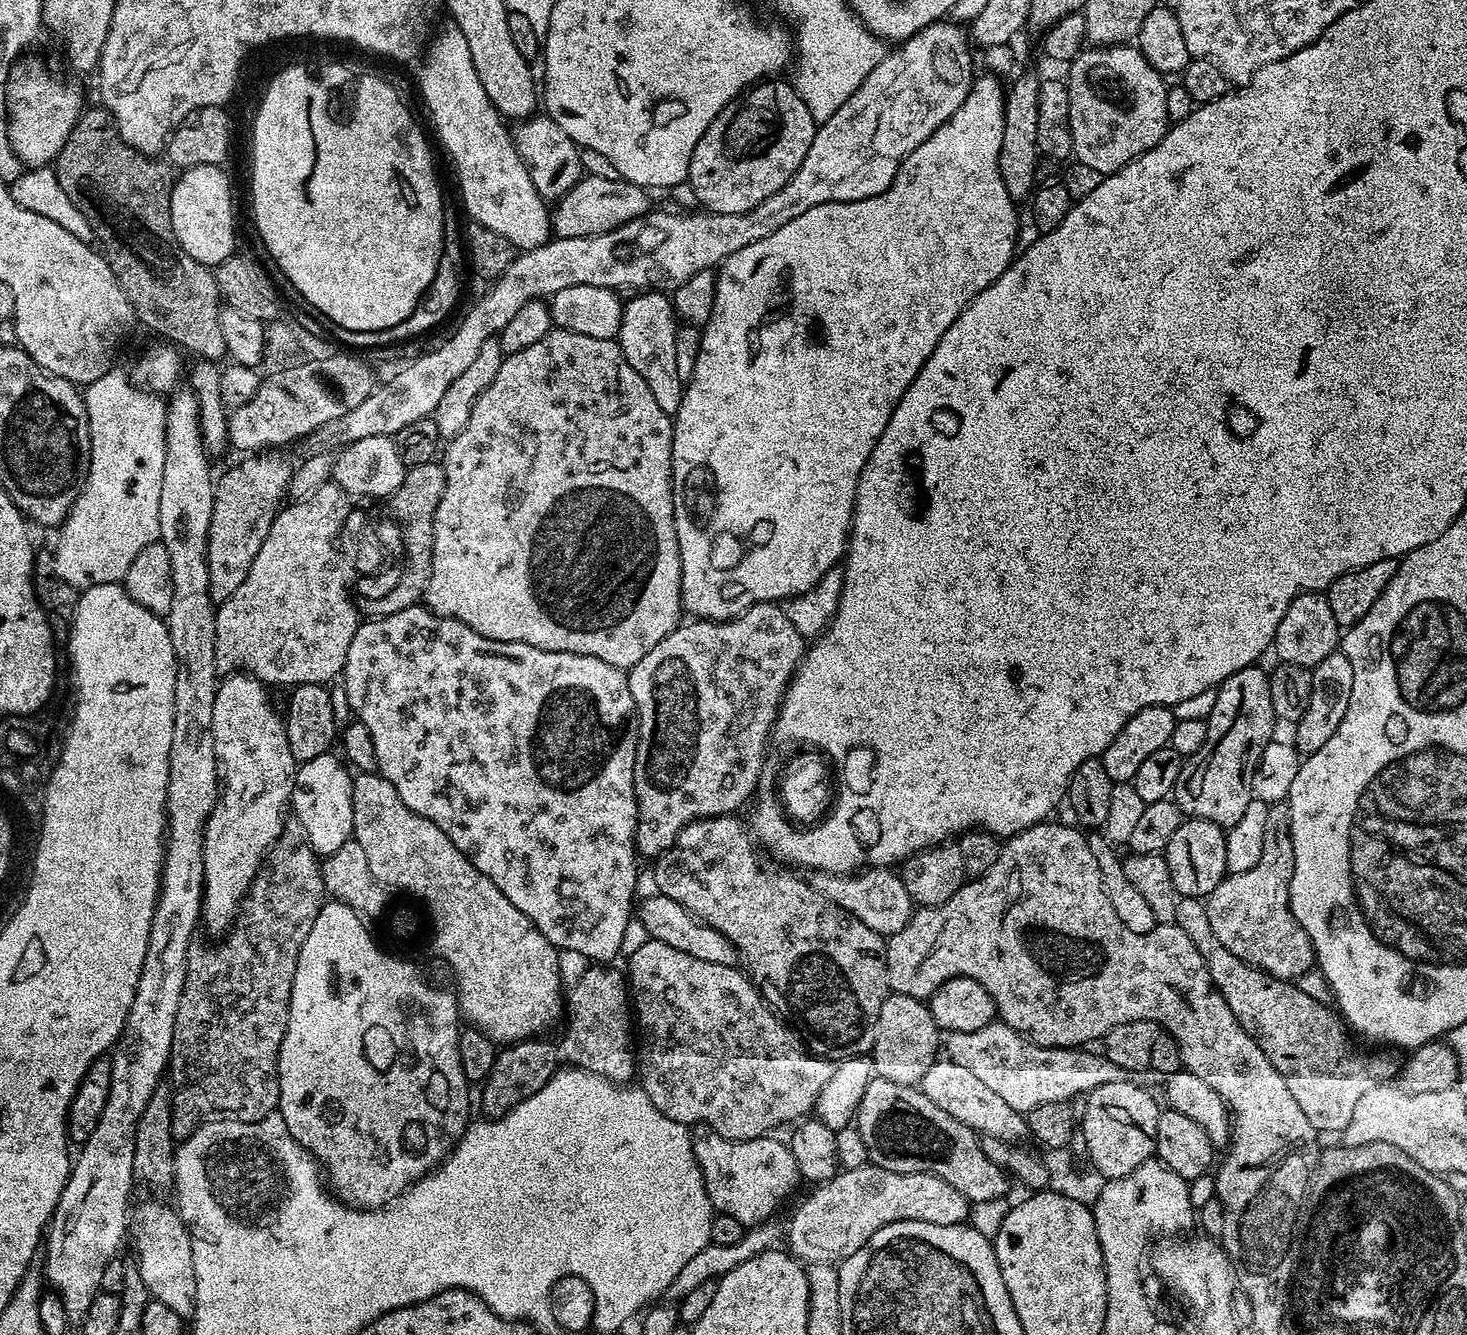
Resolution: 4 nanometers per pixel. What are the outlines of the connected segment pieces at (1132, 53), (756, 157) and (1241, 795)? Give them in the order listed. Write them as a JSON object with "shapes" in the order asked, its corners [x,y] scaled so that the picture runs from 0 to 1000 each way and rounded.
{"shapes":[[[[753,34],[749,37],[738,37],[727,51],[731,117],[736,122],[757,130],[792,106],[798,95],[795,85],[797,64],[781,46],[776,36]]],[[[524,58],[515,61],[499,75],[481,94],[481,100],[476,103],[476,109],[473,109],[473,115],[470,118],[469,134],[468,137],[472,140],[474,146],[474,153],[478,157],[489,160],[509,160],[509,157],[514,157],[517,151],[522,151],[547,124],[547,118],[549,118],[549,112],[552,112],[552,106],[555,106],[558,91],[549,82],[549,76],[543,70],[539,62],[534,63],[532,58]]],[[[854,499],[838,505],[829,516],[829,525],[823,540],[822,556],[819,556],[817,565],[808,569],[798,599],[808,612],[824,614],[836,622],[847,613],[849,604],[855,599],[853,581],[860,568],[860,562],[868,554],[867,548],[871,545],[868,526],[866,526],[864,503]]]]}

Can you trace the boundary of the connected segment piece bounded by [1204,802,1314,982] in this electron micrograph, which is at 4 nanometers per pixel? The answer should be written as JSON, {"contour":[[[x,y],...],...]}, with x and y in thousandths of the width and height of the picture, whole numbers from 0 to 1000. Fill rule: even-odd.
{"contour":[[[873,601],[868,602],[863,610],[863,628],[860,631],[860,643],[852,649],[852,652],[840,653],[835,655],[830,664],[821,674],[822,688],[825,688],[825,694],[830,706],[838,712],[838,715],[844,715],[847,721],[858,725],[860,728],[865,728],[872,734],[880,734],[883,736],[885,731],[890,730],[896,724],[896,714],[894,712],[894,703],[890,700],[890,697],[882,688],[881,676],[879,676],[879,664],[882,655],[882,634],[879,628],[879,616],[878,615],[878,603]]]}

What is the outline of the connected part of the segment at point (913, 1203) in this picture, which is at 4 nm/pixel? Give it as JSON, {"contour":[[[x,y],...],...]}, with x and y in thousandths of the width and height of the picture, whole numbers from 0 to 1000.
{"contour":[[[590,871],[588,875],[575,876],[570,882],[562,887],[557,887],[554,894],[546,900],[540,911],[537,920],[536,917],[536,937],[546,945],[554,947],[567,947],[579,942],[596,923],[601,918],[607,918],[609,915],[625,914],[626,915],[637,915],[637,918],[650,918],[656,917],[661,913],[661,900],[648,885],[642,885],[637,879],[612,879],[609,876],[601,876],[599,873]]]}

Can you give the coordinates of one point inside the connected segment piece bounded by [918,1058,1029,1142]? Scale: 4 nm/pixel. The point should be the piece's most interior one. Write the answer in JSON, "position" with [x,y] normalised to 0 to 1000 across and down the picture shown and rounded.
{"position":[648,814]}

